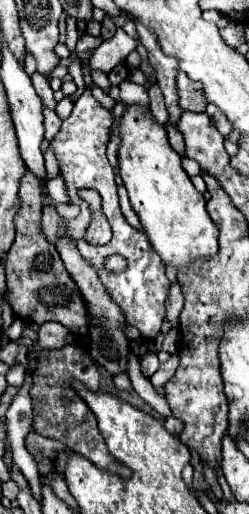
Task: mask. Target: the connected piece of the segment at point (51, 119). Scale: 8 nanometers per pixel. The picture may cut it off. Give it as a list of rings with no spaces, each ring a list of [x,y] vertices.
[[[43,106],[43,116],[45,129],[44,138],[50,142],[59,132],[62,120],[55,113],[55,110],[51,110],[46,106]]]

